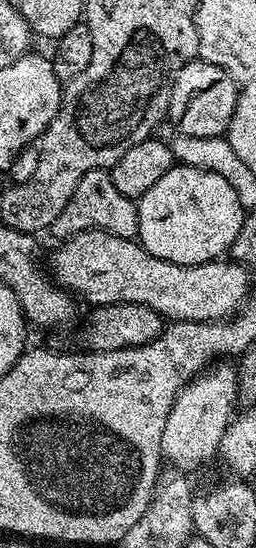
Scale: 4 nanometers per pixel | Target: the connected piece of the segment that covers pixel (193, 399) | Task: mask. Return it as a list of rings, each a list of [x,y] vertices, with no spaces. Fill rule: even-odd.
[[[217,362],[212,366],[206,367],[205,371],[199,373],[188,386],[183,389],[175,398],[171,406],[171,414],[167,414],[167,422],[163,430],[161,439],[162,457],[169,460],[174,469],[190,470],[197,468],[200,464],[208,462],[212,456],[216,457],[219,453],[219,442],[223,442],[223,434],[227,430],[229,421],[234,419],[233,403],[236,405],[239,400],[239,372],[236,367],[233,368],[229,362]]]

